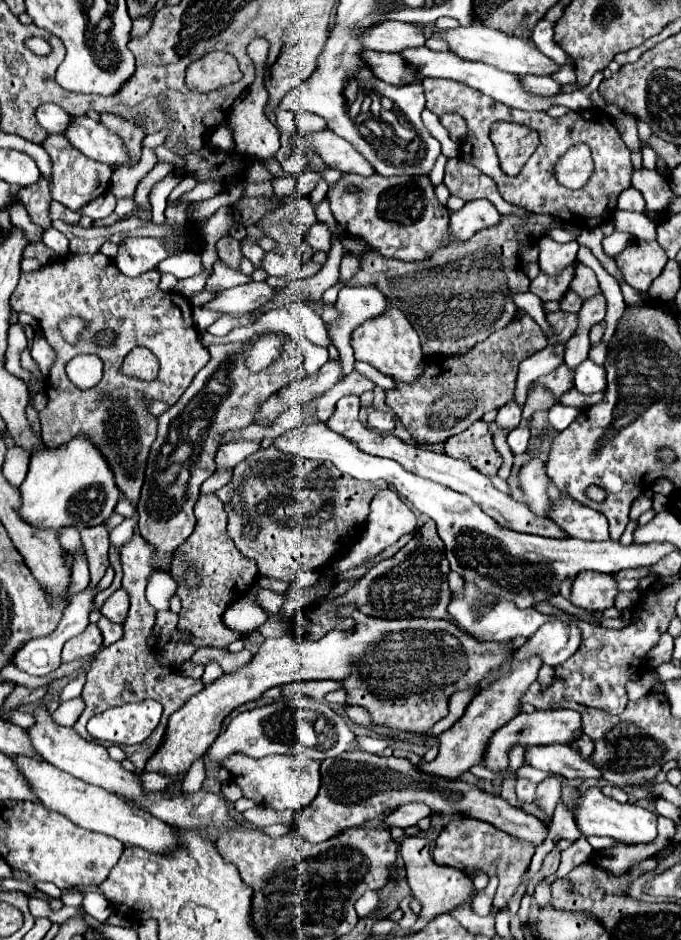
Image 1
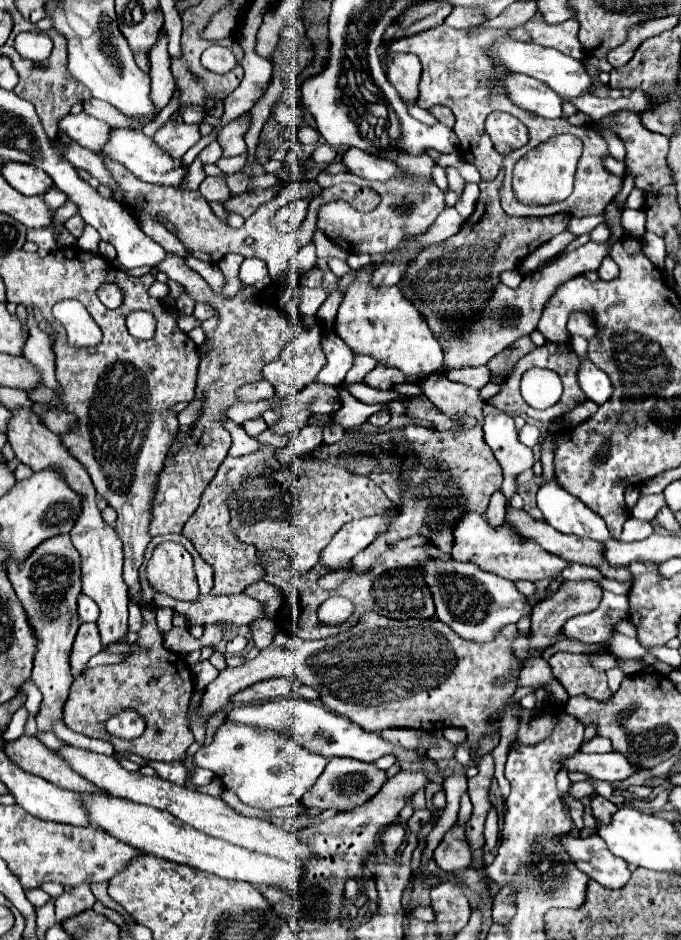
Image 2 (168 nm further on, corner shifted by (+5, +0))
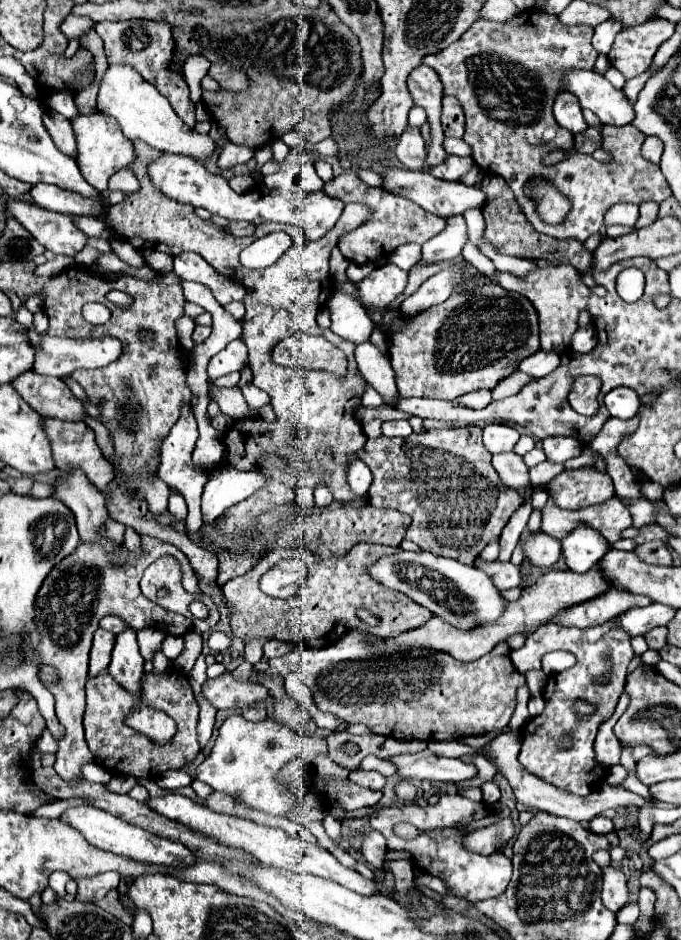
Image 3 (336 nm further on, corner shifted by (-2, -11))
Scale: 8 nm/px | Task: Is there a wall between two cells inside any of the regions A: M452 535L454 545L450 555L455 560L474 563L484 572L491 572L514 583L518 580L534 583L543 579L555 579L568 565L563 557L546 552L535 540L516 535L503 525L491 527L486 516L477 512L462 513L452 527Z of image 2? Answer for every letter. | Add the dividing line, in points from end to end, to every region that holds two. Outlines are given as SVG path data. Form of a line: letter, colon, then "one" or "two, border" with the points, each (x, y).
A: one

